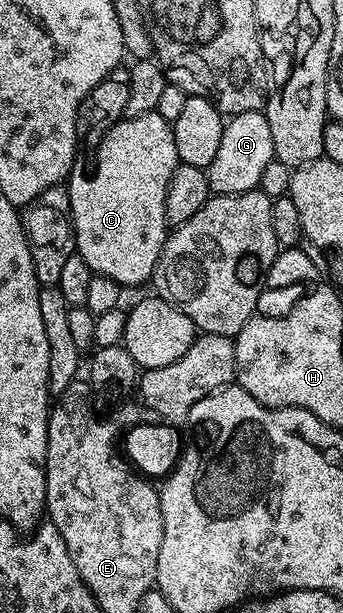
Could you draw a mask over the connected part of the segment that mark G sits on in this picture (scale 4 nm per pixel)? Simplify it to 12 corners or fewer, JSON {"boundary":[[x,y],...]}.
{"boundary":[[263,111],[225,123],[206,169],[218,196],[257,191],[274,163]]}

